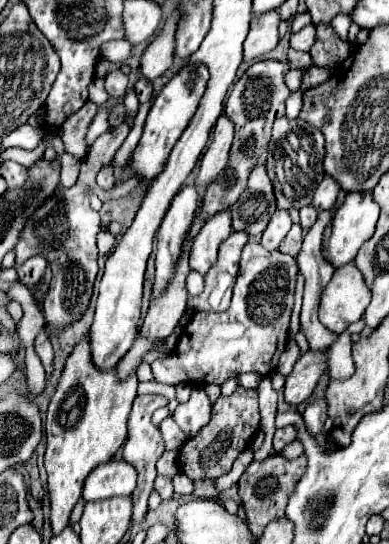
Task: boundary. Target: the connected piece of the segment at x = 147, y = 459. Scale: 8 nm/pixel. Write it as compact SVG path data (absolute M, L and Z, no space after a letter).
M148 394L148 396L138 396L134 400L134 406L132 406L132 414L130 414L130 422L128 422L128 440L122 448L122 460L132 464L138 472L138 484L136 484L136 490L132 492L132 502L134 502L134 514L132 518L136 522L140 522L146 514L146 502L148 502L148 496L152 492L152 484L154 484L154 478L156 478L156 462L158 458L162 456L164 452L164 442L160 438L160 430L152 424L152 414L160 408L160 406L168 406L168 398L160 396L160 394Z

